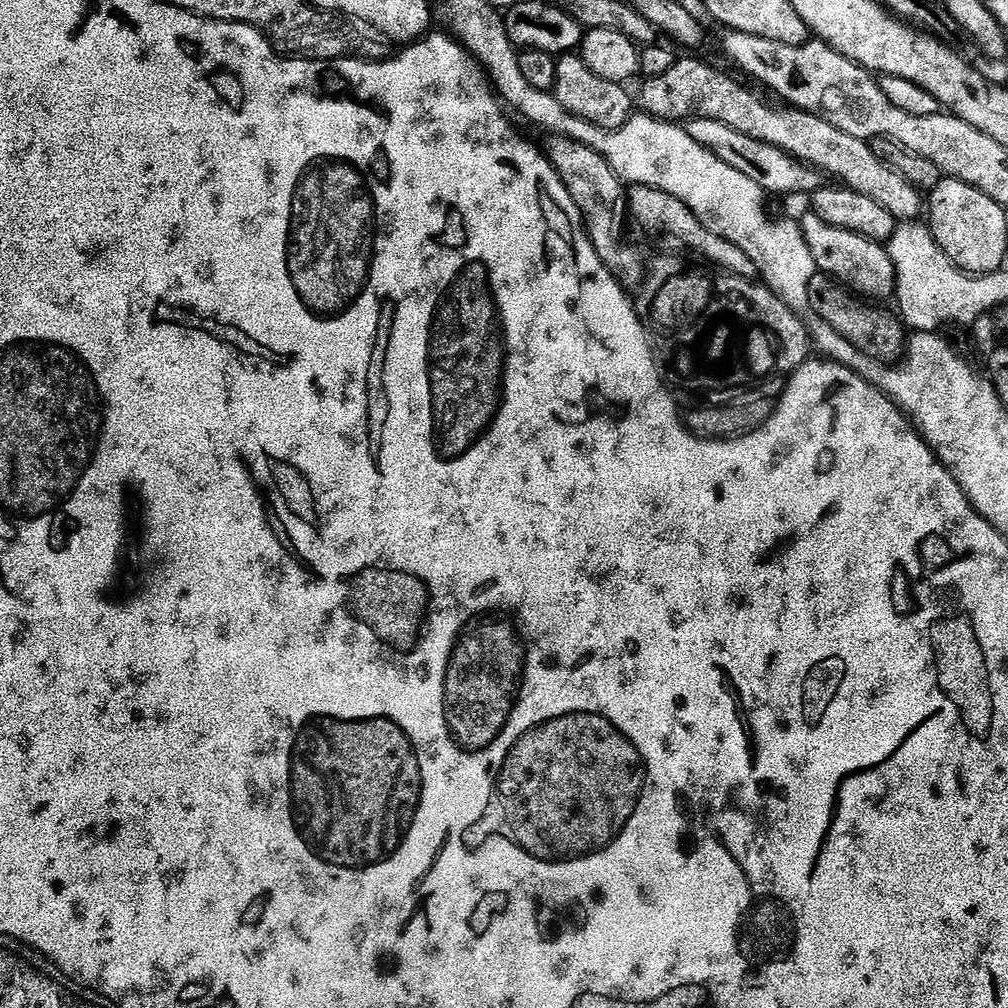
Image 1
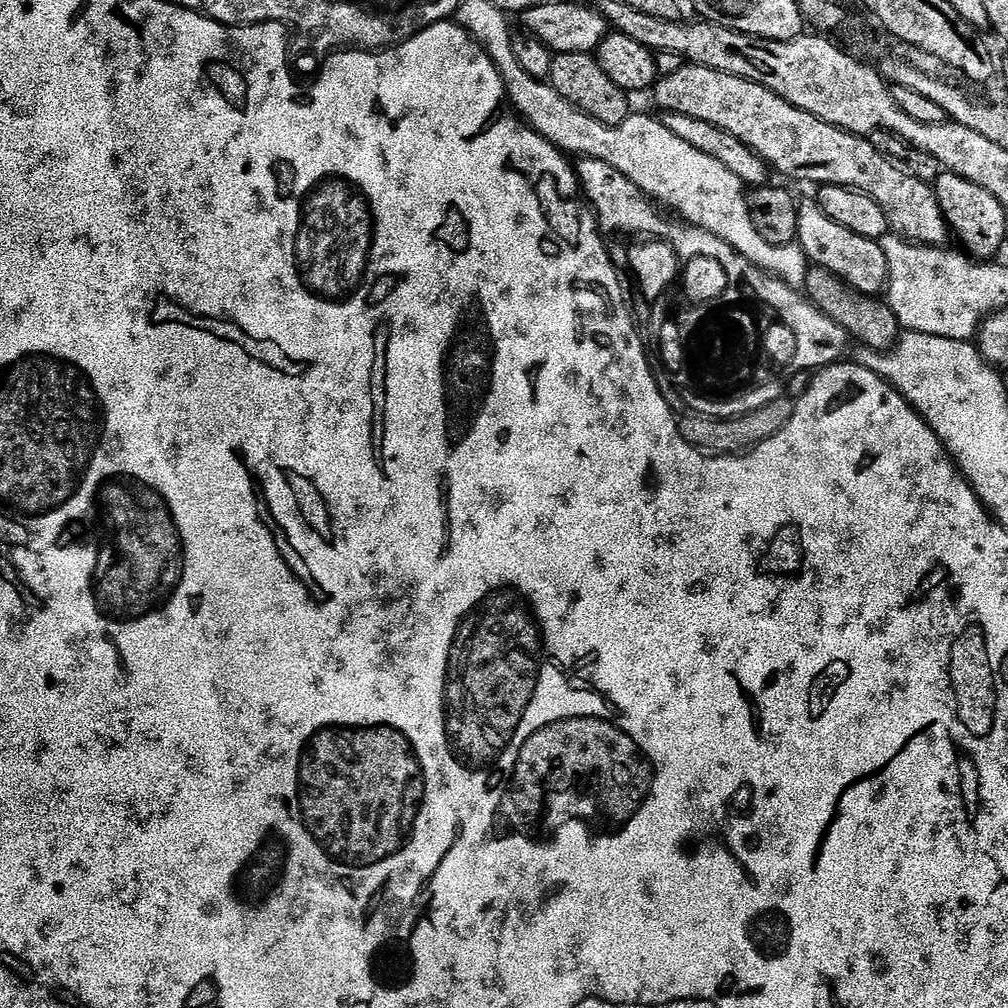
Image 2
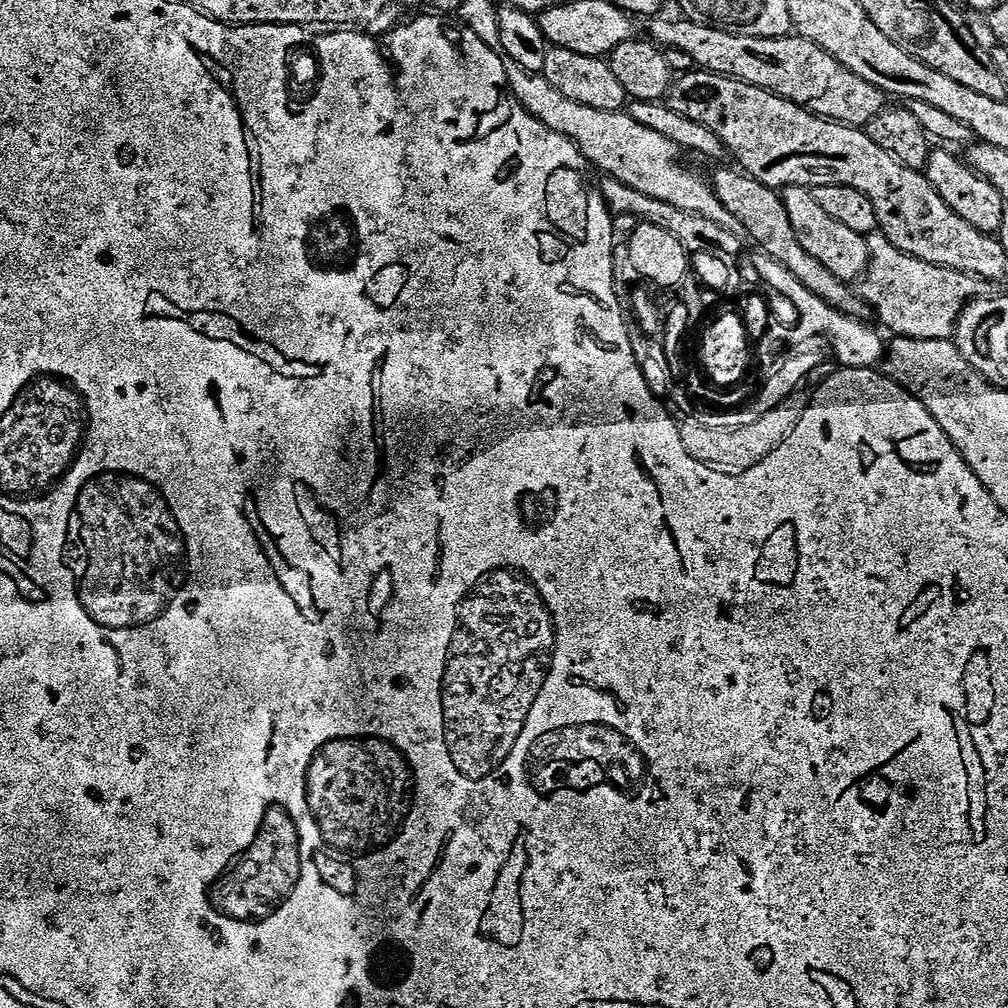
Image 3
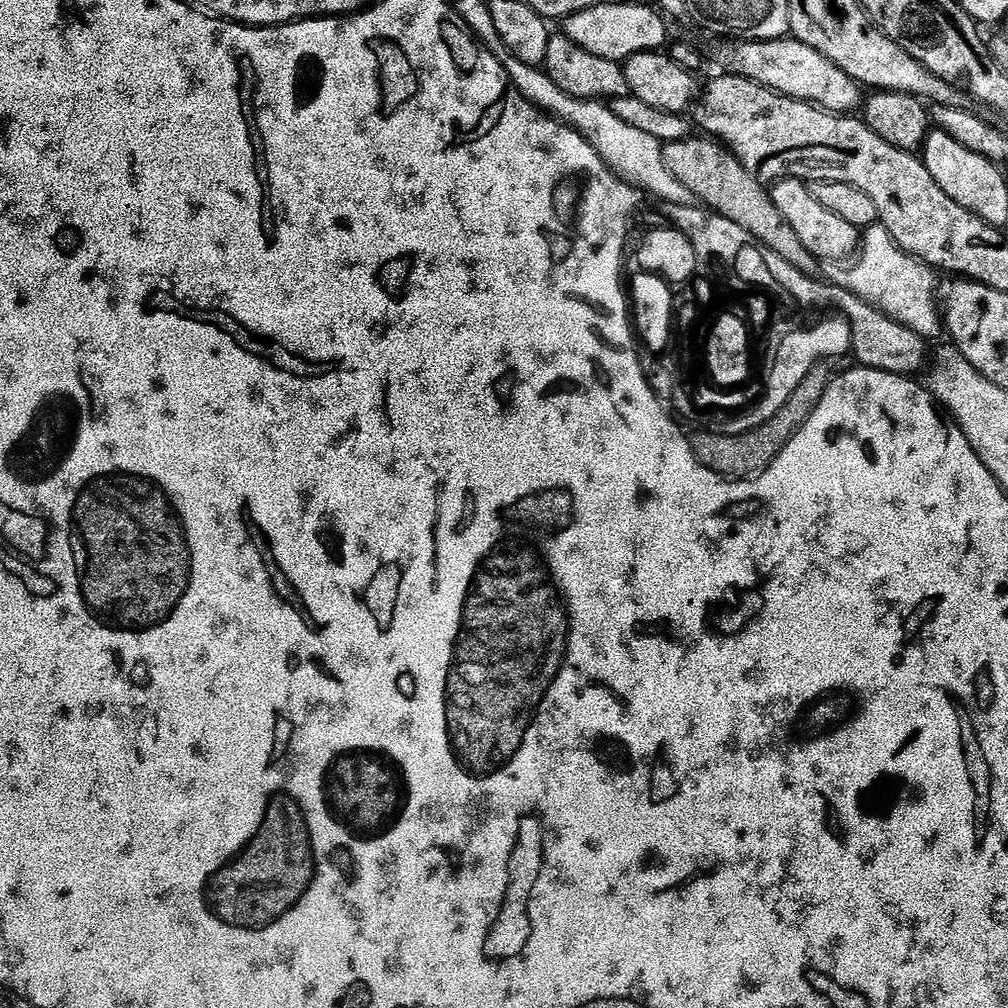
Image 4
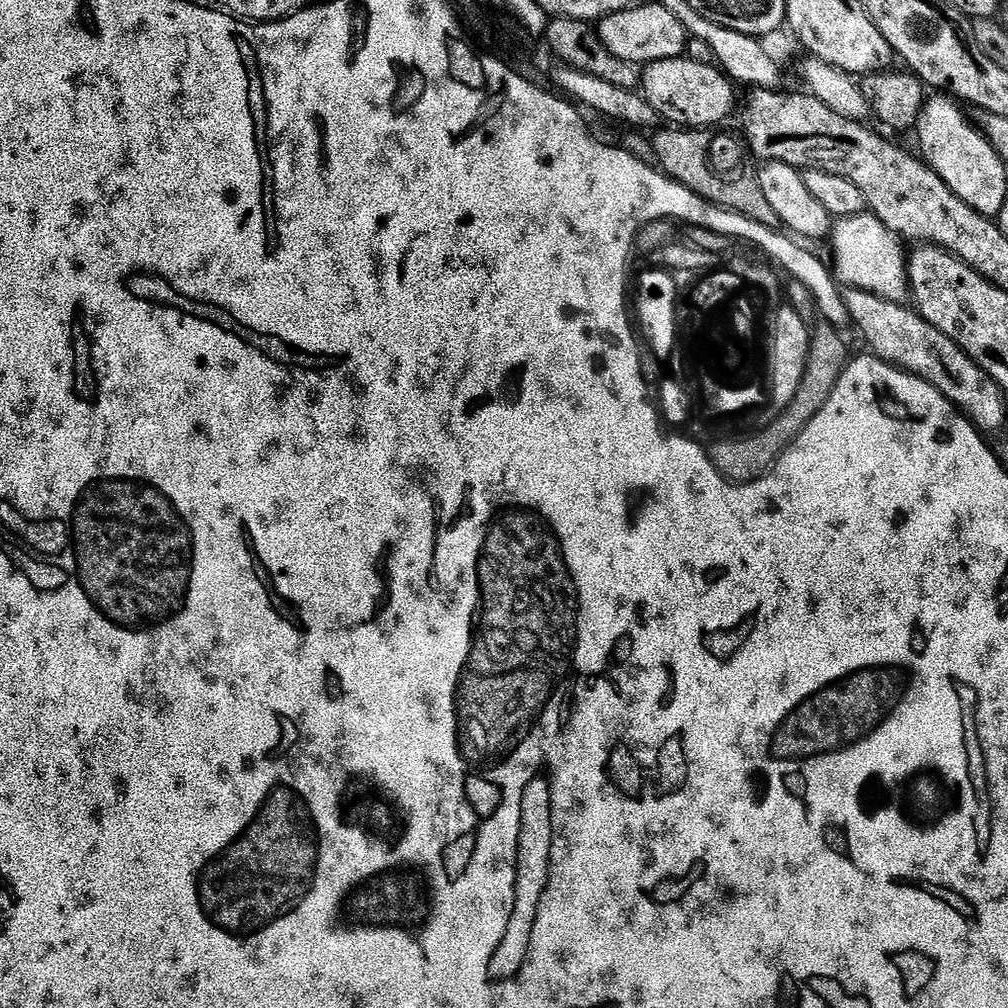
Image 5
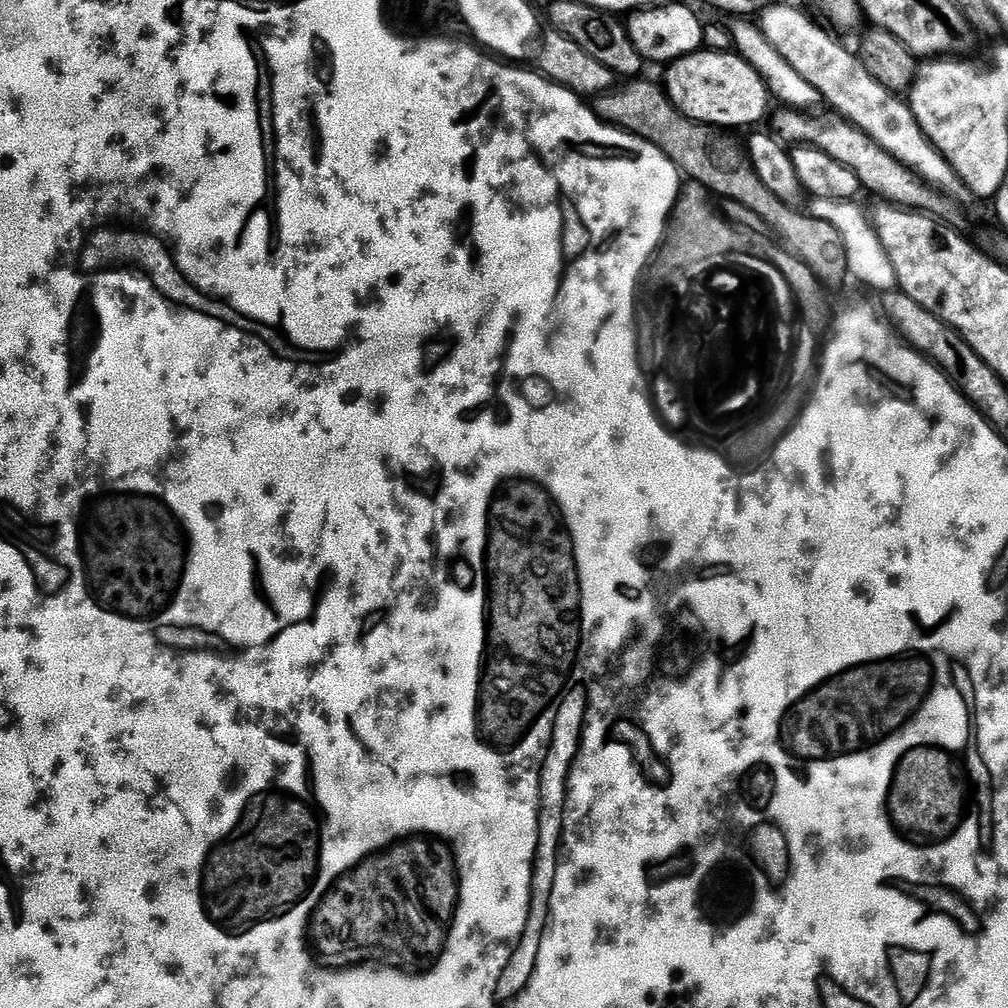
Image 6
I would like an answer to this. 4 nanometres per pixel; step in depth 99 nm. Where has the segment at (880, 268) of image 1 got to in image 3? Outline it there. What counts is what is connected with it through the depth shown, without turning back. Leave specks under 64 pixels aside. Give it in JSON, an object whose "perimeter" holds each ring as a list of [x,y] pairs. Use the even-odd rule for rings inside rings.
{"perimeter":[[[789,187],[783,189],[782,195],[790,222],[793,223],[794,232],[798,237],[798,242],[802,243],[802,248],[812,258],[822,262],[835,277],[844,283],[850,284],[856,279],[859,281],[867,273],[867,268],[871,263],[867,239],[852,230],[847,230],[843,224],[836,222],[825,213],[822,206],[814,201],[809,189]]]}

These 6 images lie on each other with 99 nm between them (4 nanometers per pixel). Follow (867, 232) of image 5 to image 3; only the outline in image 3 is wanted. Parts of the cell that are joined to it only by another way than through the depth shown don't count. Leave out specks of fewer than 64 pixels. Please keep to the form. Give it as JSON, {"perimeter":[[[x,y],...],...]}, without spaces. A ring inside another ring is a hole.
{"perimeter":[[[883,234],[867,237],[871,263],[858,288],[859,295],[872,305],[875,319],[881,320],[892,331],[893,337],[905,336],[915,340],[952,340],[956,335],[956,324],[960,321],[964,309],[973,301],[981,299],[990,288],[989,281],[978,276],[968,276],[965,272],[955,272],[942,266],[934,266],[930,262],[922,262],[918,258],[908,256],[894,247]]]}

